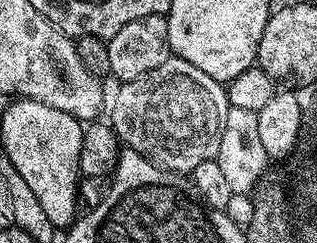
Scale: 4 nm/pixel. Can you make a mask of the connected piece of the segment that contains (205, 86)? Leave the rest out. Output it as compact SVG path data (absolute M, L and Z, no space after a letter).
M171 55L166 62L162 62L162 66L150 70L150 74L142 74L142 78L121 83L119 87L116 101L110 104L110 127L119 136L121 145L133 148L161 168L181 174L191 174L202 162L216 159L230 107L228 89L221 81L210 78L210 74L202 74L198 66L186 62L181 56Z

